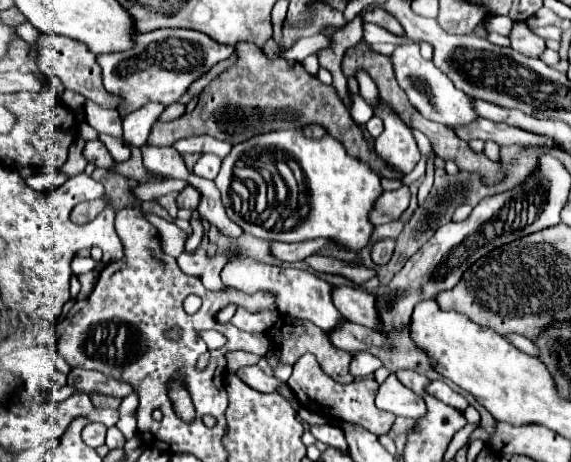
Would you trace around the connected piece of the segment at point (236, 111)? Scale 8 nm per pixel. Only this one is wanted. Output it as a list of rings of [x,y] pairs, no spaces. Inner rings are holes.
[[[237,43],[237,63],[227,69],[217,81],[213,81],[209,87],[205,87],[205,91],[201,93],[199,101],[197,101],[197,107],[193,113],[187,113],[187,115],[181,115],[179,119],[175,121],[169,121],[169,123],[155,123],[153,129],[151,129],[151,135],[149,135],[149,141],[147,145],[151,147],[167,147],[167,145],[173,145],[177,139],[181,137],[191,137],[191,135],[211,135],[215,139],[223,139],[223,141],[229,141],[231,145],[233,143],[241,143],[257,133],[265,133],[265,131],[275,131],[275,129],[293,129],[293,127],[305,127],[309,123],[319,123],[327,129],[329,135],[333,135],[337,141],[341,141],[345,145],[345,149],[349,151],[349,155],[355,155],[359,159],[367,159],[369,165],[373,165],[373,171],[377,175],[383,175],[383,177],[397,177],[401,179],[403,175],[397,175],[397,171],[389,171],[389,167],[385,167],[381,163],[381,159],[377,159],[377,153],[371,153],[369,149],[369,143],[367,139],[363,137],[363,131],[359,129],[359,125],[351,119],[347,107],[343,105],[343,101],[339,99],[337,91],[329,85],[323,85],[317,77],[309,75],[301,63],[295,63],[295,61],[285,61],[285,59],[277,59],[277,61],[269,61],[265,57],[265,53],[259,49],[259,47],[253,47],[251,43]]]

